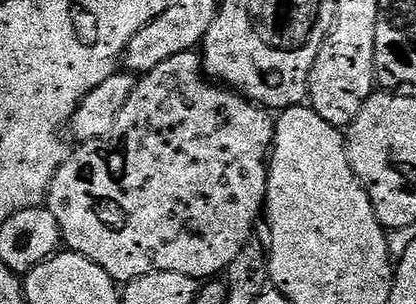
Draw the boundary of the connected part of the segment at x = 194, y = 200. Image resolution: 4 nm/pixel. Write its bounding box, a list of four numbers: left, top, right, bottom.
[46,52,276,283]

